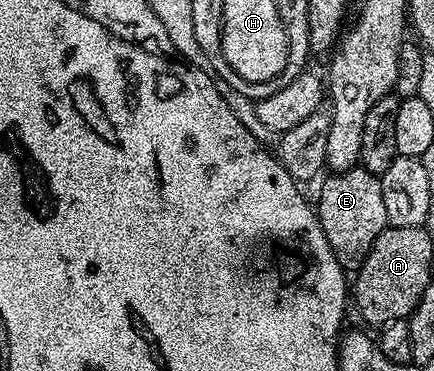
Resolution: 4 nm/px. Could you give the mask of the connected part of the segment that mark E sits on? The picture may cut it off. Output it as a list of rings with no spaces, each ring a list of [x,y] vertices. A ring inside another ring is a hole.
[[[362,167],[327,177],[320,182],[321,198],[315,201],[317,217],[321,221],[323,235],[327,235],[327,243],[331,243],[331,251],[341,268],[356,271],[364,263],[375,239],[379,239],[381,232],[389,225],[387,206],[383,204],[381,179]]]

